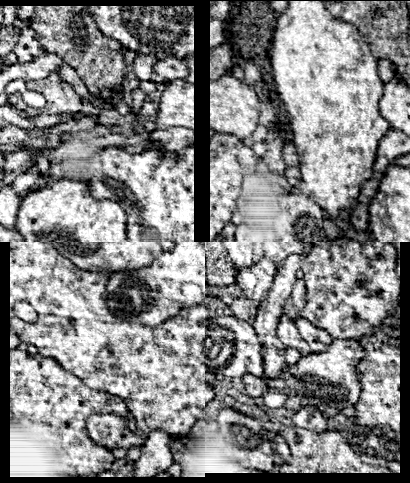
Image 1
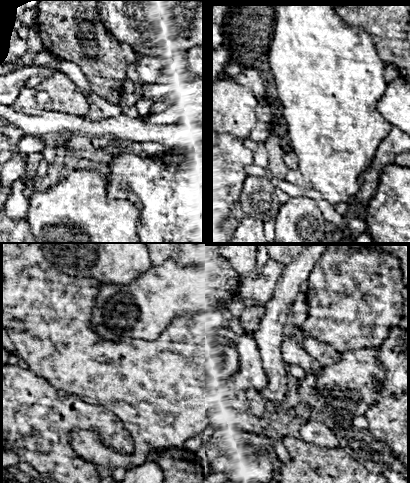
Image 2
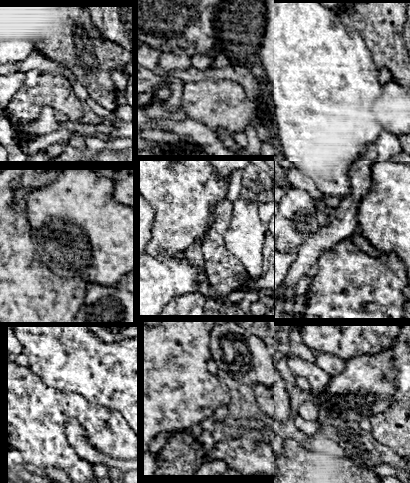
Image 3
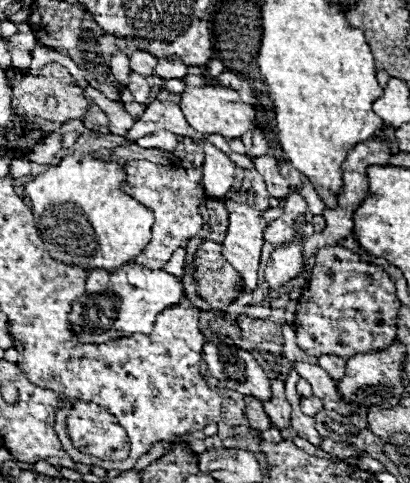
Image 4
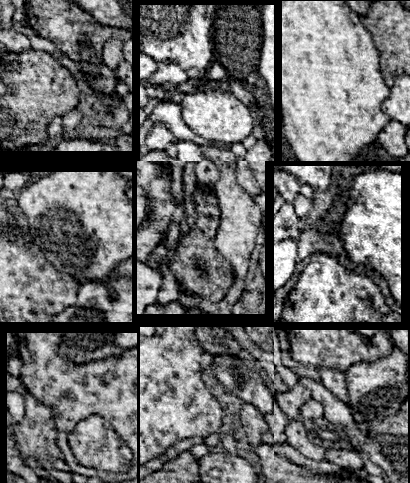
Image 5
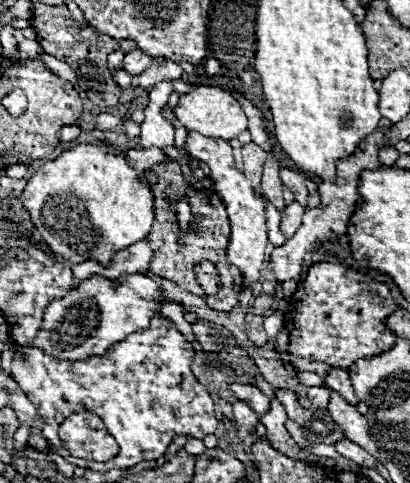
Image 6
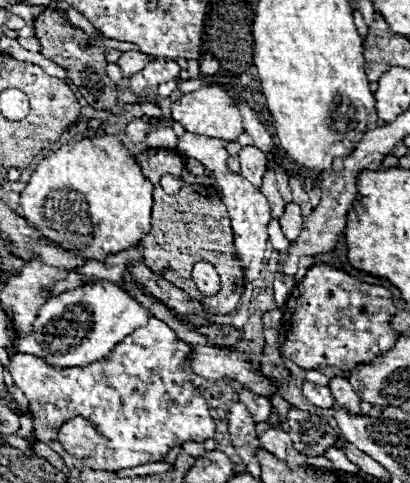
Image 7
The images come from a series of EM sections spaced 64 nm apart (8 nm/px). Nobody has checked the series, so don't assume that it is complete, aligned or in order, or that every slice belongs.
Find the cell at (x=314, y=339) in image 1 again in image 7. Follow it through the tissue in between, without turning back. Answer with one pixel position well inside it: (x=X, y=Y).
(x=342, y=389)

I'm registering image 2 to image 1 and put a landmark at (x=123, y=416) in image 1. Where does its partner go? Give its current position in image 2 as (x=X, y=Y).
(x=118, y=430)

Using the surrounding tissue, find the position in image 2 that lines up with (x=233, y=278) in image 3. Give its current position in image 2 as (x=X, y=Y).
(x=225, y=285)

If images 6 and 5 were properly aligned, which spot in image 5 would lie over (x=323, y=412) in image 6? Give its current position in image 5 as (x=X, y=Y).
(x=321, y=420)

